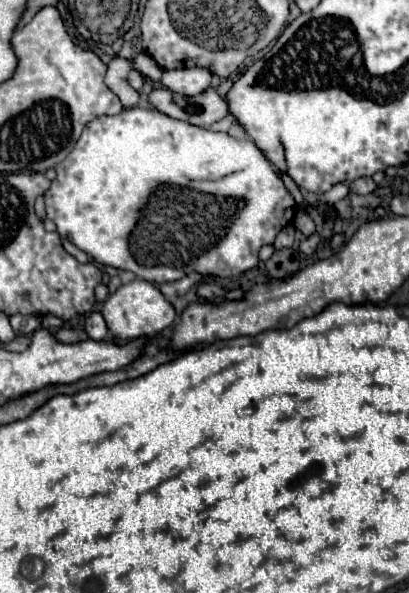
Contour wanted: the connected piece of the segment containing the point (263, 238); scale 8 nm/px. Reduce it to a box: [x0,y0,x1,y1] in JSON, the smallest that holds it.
[44,109,296,283]

